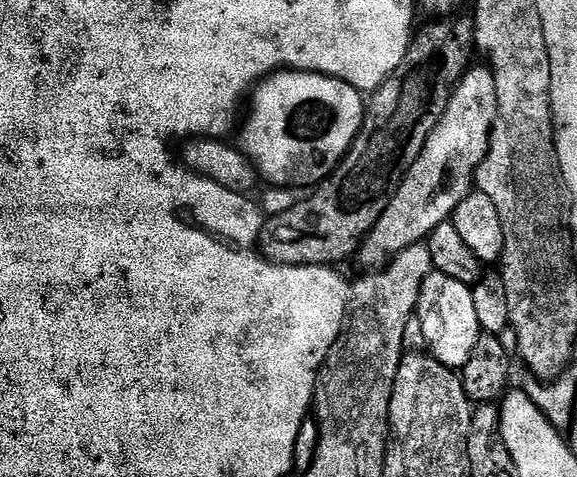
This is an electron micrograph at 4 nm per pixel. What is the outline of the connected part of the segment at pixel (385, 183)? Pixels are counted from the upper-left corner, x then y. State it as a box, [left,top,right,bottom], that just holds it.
[258,22,474,266]

